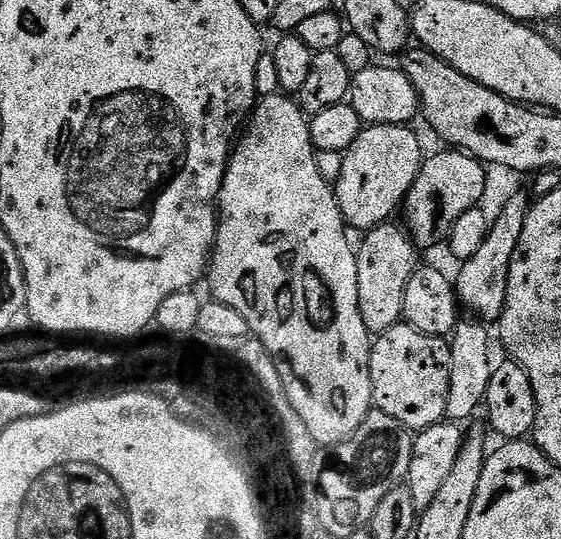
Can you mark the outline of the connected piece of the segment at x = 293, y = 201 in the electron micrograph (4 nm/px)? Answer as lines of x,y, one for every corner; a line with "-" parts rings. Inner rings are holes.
280,92
275,93
269,98
261,97
257,101
247,119
246,129
243,131
243,134
245,133
244,139
242,139
242,134
239,141
235,143
228,159
228,167
224,173
224,183
218,199
216,244
212,247
206,271
206,283
208,282
209,288
212,289
211,297
226,308
234,308
234,312
238,312
238,316
242,316
242,320
246,320
248,329
254,335
255,341
277,359
283,360
285,358
289,368
292,369
293,376
302,385
308,386
308,390
289,389
290,403
293,404
295,411
302,416
303,423
310,430
310,436
314,438
319,447
336,446
348,439
354,432
358,432
358,428
366,420
369,410
373,409
372,381
368,367
372,353
372,342
368,329
362,324
361,312
358,308
356,251
353,243
348,243
349,231
346,229
344,217
338,208
333,183
327,182
322,176
322,172
318,172
318,164
316,163
318,151
312,144
312,128
309,119
291,97

